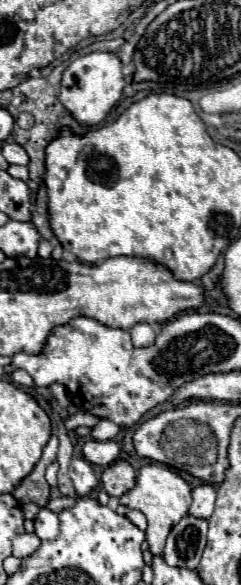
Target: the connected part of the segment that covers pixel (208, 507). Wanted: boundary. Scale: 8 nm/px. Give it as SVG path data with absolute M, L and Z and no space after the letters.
M202 484L192 490L192 506L190 514L194 518L210 518L214 512L214 500L216 500L216 490L212 484Z

